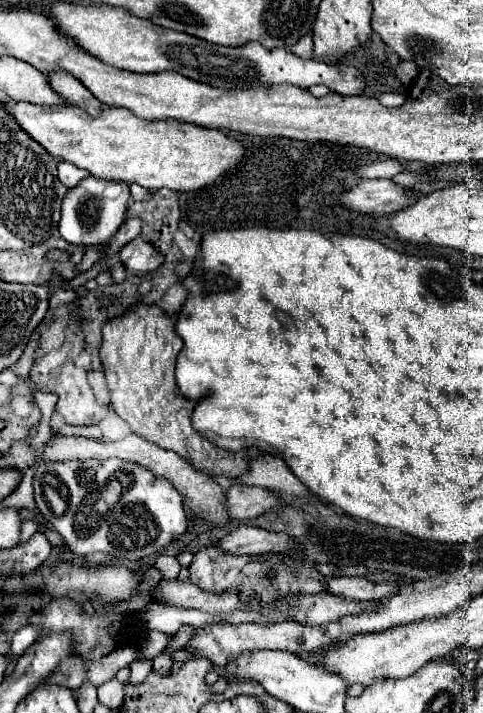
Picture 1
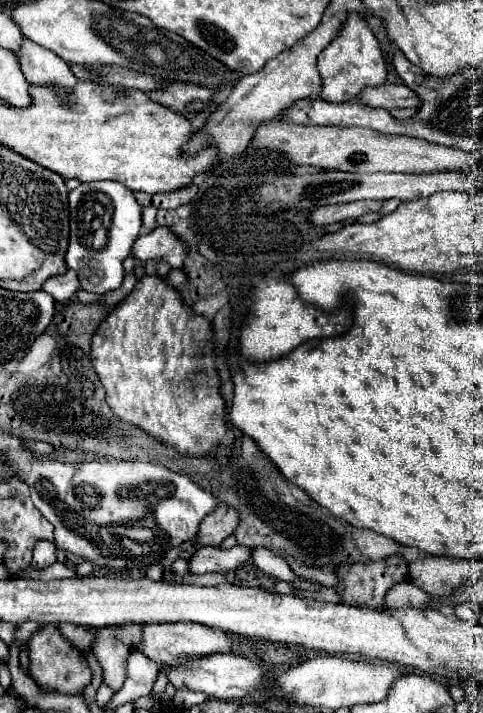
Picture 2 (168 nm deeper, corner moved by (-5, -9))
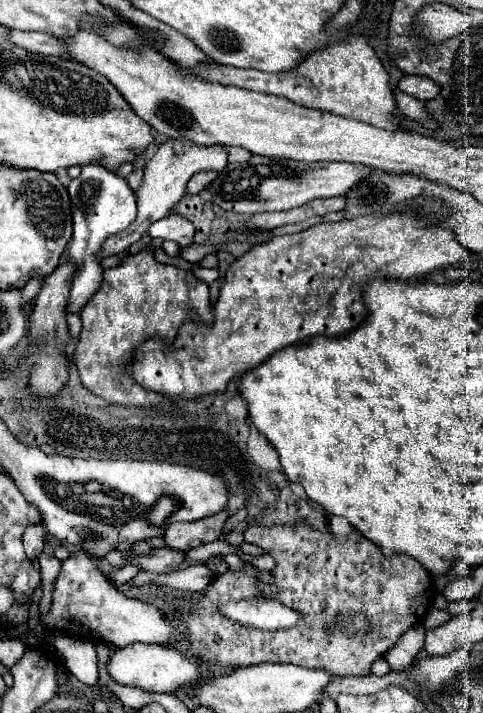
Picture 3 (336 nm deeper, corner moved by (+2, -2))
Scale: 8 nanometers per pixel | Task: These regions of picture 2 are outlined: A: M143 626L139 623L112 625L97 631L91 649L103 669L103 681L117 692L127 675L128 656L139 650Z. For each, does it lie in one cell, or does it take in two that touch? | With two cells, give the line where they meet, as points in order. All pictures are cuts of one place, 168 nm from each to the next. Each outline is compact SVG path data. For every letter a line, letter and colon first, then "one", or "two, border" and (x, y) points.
A: one

